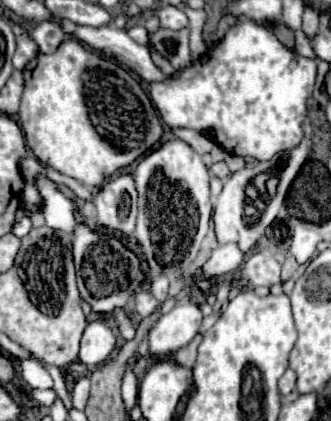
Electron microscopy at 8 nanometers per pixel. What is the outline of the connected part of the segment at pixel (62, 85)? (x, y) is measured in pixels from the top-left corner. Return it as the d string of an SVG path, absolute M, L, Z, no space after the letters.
M65 38L53 54L37 52L23 70L25 90L19 106L19 120L31 152L53 170L71 176L87 186L101 186L113 172L145 154L163 134L161 120L139 82L113 60L105 60L75 38Z

